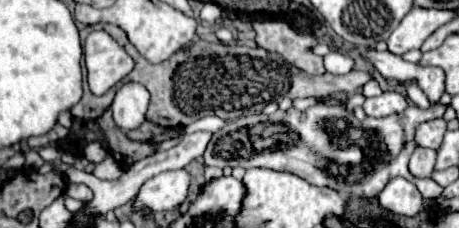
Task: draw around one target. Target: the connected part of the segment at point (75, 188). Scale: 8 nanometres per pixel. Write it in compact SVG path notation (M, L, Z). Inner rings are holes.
M68 184L68 190L70 190L70 196L76 198L76 200L90 200L92 198L92 190L86 186L86 184Z

